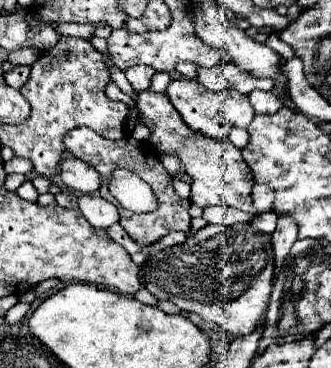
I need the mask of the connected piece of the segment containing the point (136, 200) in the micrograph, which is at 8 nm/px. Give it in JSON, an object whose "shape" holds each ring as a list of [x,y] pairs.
{"shape":[[[115,171],[109,191],[125,209],[133,213],[149,213],[157,207],[151,187],[131,171]]]}

